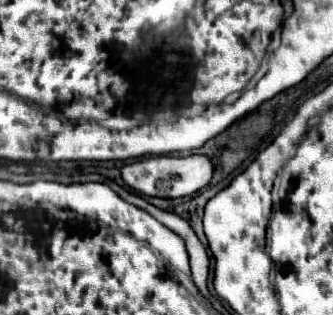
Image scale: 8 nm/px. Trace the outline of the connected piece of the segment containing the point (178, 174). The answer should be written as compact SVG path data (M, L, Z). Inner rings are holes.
M191 155L191 157L149 157L143 161L135 161L135 163L127 163L121 169L121 177L123 181L149 197L187 197L195 191L199 191L201 187L205 187L211 181L213 175L213 165L205 155Z

